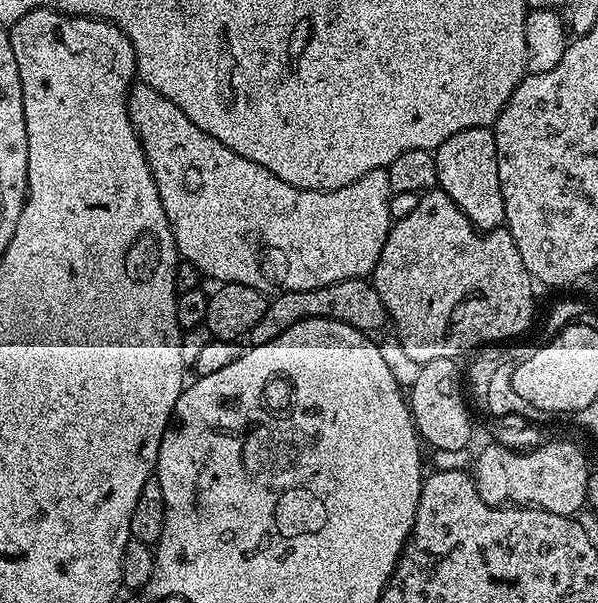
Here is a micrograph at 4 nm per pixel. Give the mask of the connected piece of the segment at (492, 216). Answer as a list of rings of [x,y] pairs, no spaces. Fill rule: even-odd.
[[[468,127],[464,131],[456,131],[444,143],[440,143],[438,149],[433,150],[434,162],[438,168],[437,188],[443,189],[464,211],[464,215],[474,224],[474,228],[479,231],[489,231],[499,228],[505,222],[504,199],[500,195],[500,171],[498,170],[498,160],[496,159],[496,139],[494,138],[493,128],[490,127]]]

